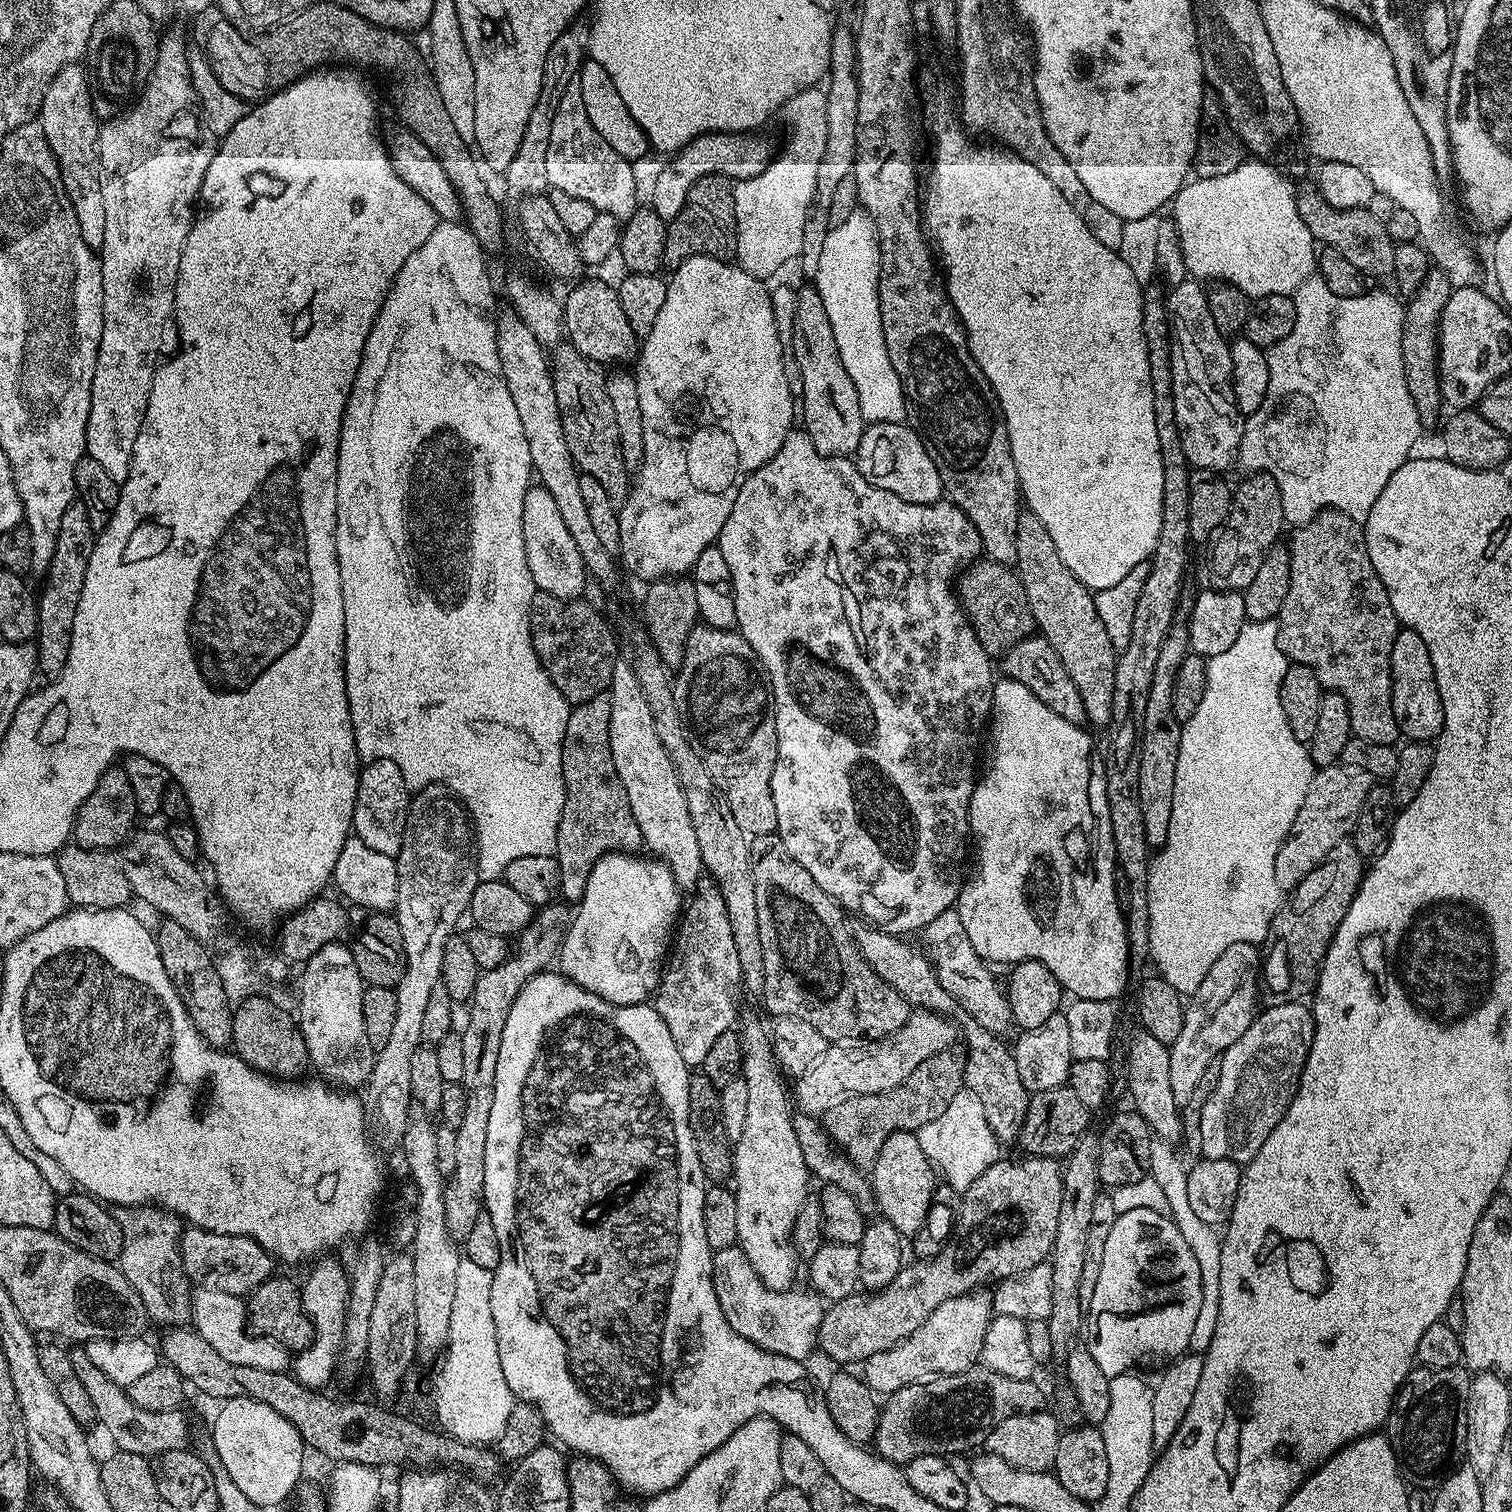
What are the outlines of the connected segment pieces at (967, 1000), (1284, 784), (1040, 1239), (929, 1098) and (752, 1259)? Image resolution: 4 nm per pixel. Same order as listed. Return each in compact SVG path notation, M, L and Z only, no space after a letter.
M955 907L948 908L942 914L938 914L938 918L934 918L934 922L930 922L922 930L922 937L924 936L923 945L929 954L929 959L933 963L933 968L936 971L936 977L939 980L939 984L954 1000L957 1007L964 1013L969 1019L978 1022L983 1029L988 1032L992 1032L996 1035L1003 1035L1004 1031L1008 1028L1011 1029L1012 1023L1012 1011L1010 1010L1007 995L1000 988L990 972L991 967L981 959L980 955L974 950L970 943L970 937L966 934L966 929L962 927L962 918L958 918Z
M1253 620L1245 623L1238 634L1234 646L1226 650L1226 654L1218 654L1207 661L1206 690L1202 694L1202 702L1198 702L1198 710L1189 720L1183 721L1180 733L1180 753L1178 754L1178 770L1174 778L1174 810L1170 814L1170 834L1163 848L1151 857L1148 866L1148 909L1150 910L1150 960L1156 963L1155 971L1174 990L1181 994L1191 994L1202 986L1202 978L1210 974L1210 966L1218 962L1222 950L1226 946L1234 946L1236 942L1246 942L1257 946L1269 939L1272 923L1280 913L1282 890L1278 886L1278 878L1274 876L1274 858L1278 858L1278 850L1282 842L1290 834L1294 826L1294 818L1298 818L1298 810L1302 810L1302 802L1306 802L1306 790L1310 790L1314 765L1309 745L1298 742L1290 730L1290 722L1286 722L1286 714L1282 714L1280 701L1280 683L1290 663L1278 642L1279 623L1276 620Z
M1025 1155L1023 1159L1001 1158L970 1182L968 1189L959 1197L960 1209L955 1209L950 1235L935 1256L917 1259L917 1264L905 1263L892 1282L871 1294L853 1294L835 1301L825 1311L820 1323L819 1351L837 1360L840 1366L852 1366L848 1364L855 1360L866 1361L870 1354L878 1354L905 1340L942 1302L979 1289L987 1280L999 1282L1019 1276L1030 1270L1030 1266L1045 1263L1052 1255L1054 1234L1058 1234L1058 1209L1062 1207L1064 1181L1062 1168L1051 1156Z
M952 1050L934 1054L927 1058L917 1069L913 1070L909 1077L900 1085L894 1086L880 1093L862 1093L843 1097L828 1105L822 1116L822 1123L828 1139L841 1153L846 1154L846 1159L855 1164L861 1170L871 1169L876 1160L878 1150L882 1150L882 1142L892 1132L916 1132L926 1122L938 1118L946 1106L950 1106L950 1098L964 1088L964 1060L956 1057Z
M760 1028L739 1029L744 1059L742 1077L746 1082L747 1109L745 1125L739 1140L734 1144L732 1171L734 1173L734 1191L738 1202L738 1247L744 1251L750 1266L762 1278L768 1288L779 1292L791 1289L796 1280L796 1248L792 1245L792 1223L798 1214L798 1206L809 1199L808 1180L810 1173L802 1158L802 1146L798 1146L798 1134L794 1134L794 1112L788 1109L790 1092L784 1089L785 1077L782 1075L775 1056L772 1055L772 1041L769 1033Z

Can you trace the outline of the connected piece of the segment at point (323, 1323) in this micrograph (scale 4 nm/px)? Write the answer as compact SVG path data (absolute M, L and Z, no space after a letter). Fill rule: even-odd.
M324 1258L320 1265L302 1280L302 1303L304 1312L312 1323L310 1346L299 1353L294 1360L294 1375L298 1383L313 1390L323 1389L335 1374L342 1360L346 1314L348 1313L348 1294L350 1291L350 1272L336 1260Z

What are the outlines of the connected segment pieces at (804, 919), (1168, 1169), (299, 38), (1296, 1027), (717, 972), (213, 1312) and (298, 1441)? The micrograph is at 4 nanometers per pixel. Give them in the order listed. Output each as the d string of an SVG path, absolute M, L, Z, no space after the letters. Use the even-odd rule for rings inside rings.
M775 832L757 836L751 841L754 902L758 906L758 934L762 938L764 963L764 1008L769 1017L793 1016L810 1022L822 1038L830 1042L856 1042L861 1038L882 1039L900 1029L910 1013L910 1005L898 990L894 990L866 962L856 945L853 929L844 925L845 909L841 908L794 858Z
M1159 1138L1153 1139L1148 1145L1147 1171L1158 1182L1159 1188L1166 1194L1170 1206L1172 1220L1182 1230L1182 1238L1194 1253L1198 1261L1198 1270L1202 1270L1202 1307L1198 1309L1198 1318L1194 1321L1194 1330L1190 1334L1189 1349L1193 1353L1203 1354L1210 1346L1210 1338L1214 1338L1214 1326L1218 1326L1218 1298L1220 1297L1220 1279L1222 1278L1222 1236L1213 1225L1202 1222L1194 1209L1190 1207L1190 1197L1186 1191L1188 1168L1181 1157L1172 1150L1169 1141Z
M314 2L306 11L299 12L296 16L285 20L283 24L267 29L260 35L264 36L249 38L248 46L252 46L260 54L264 68L212 68L218 82L222 82L222 86L226 86L230 94L234 94L239 100L245 102L259 102L273 96L283 88L289 88L301 76L323 69L325 66L348 66L351 65L348 63L353 60L354 63L365 64L368 68L400 68L412 56L412 48L408 45L408 40L404 37L407 35L403 31L379 28L366 18L354 14L354 10L343 8L338 2L332 2L332 4Z
M1276 1002L1273 1008L1268 1008L1265 1012L1263 1009L1246 1030L1246 1034L1242 1034L1242 1038L1238 1038L1234 1046L1224 1051L1218 1060L1221 1064L1218 1086L1210 1094L1205 1108L1201 1110L1203 1159L1234 1160L1243 1166L1252 1161L1258 1150L1262 1150L1262 1142L1266 1142L1266 1138L1270 1138L1270 1130L1278 1126L1290 1106L1292 1095L1300 1085L1300 1075L1312 1045L1315 1029L1312 1010L1307 1003Z
M702 878L694 885L692 901L685 903L682 915L674 929L674 943L670 948L664 971L660 977L660 987L654 993L654 1006L682 1054L682 1062L689 1066L703 1065L707 1051L718 1038L718 1034L729 1031L736 1020L736 1003L742 993L740 963L734 946L734 934L730 934L730 918L726 914L726 902L720 887L711 878Z
M197 1287L192 1297L192 1319L196 1332L203 1340L210 1342L214 1350L226 1362L234 1362L234 1366L258 1366L258 1370L274 1370L288 1372L290 1368L290 1352L277 1340L270 1340L267 1336L250 1333L250 1317L241 1297L226 1294L222 1290L210 1290Z
M249 1396L230 1398L219 1408L220 1413L212 1424L212 1442L218 1450L225 1475L263 1510L282 1503L292 1491L293 1495L301 1483L306 1451L304 1439L297 1428L274 1410L274 1406Z

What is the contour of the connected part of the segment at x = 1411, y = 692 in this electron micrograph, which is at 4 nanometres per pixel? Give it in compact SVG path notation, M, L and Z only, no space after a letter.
M1401 627L1394 638L1394 650L1390 650L1392 667L1392 705L1394 718L1401 737L1408 742L1432 742L1444 728L1444 707L1438 694L1438 682L1434 678L1434 662L1430 662L1430 650L1414 630Z

